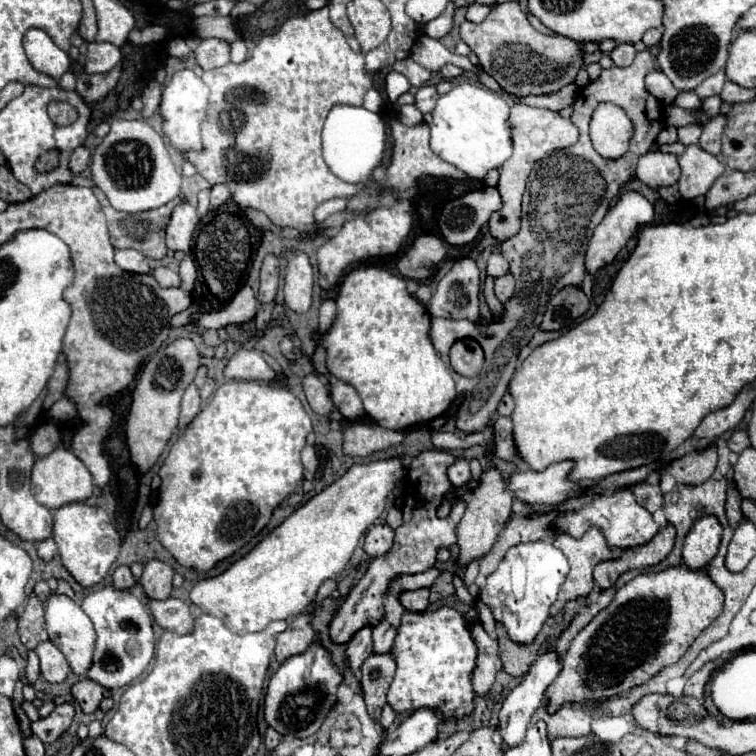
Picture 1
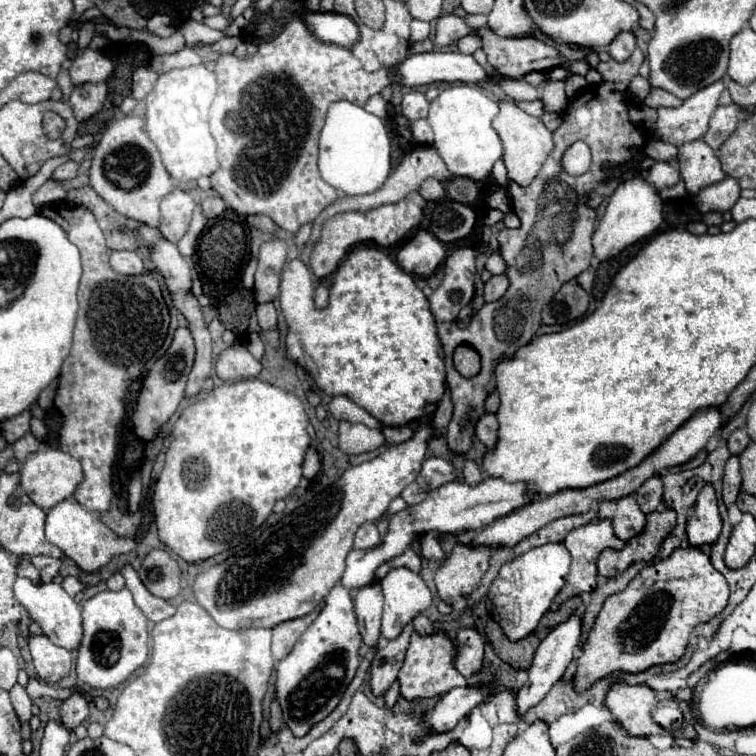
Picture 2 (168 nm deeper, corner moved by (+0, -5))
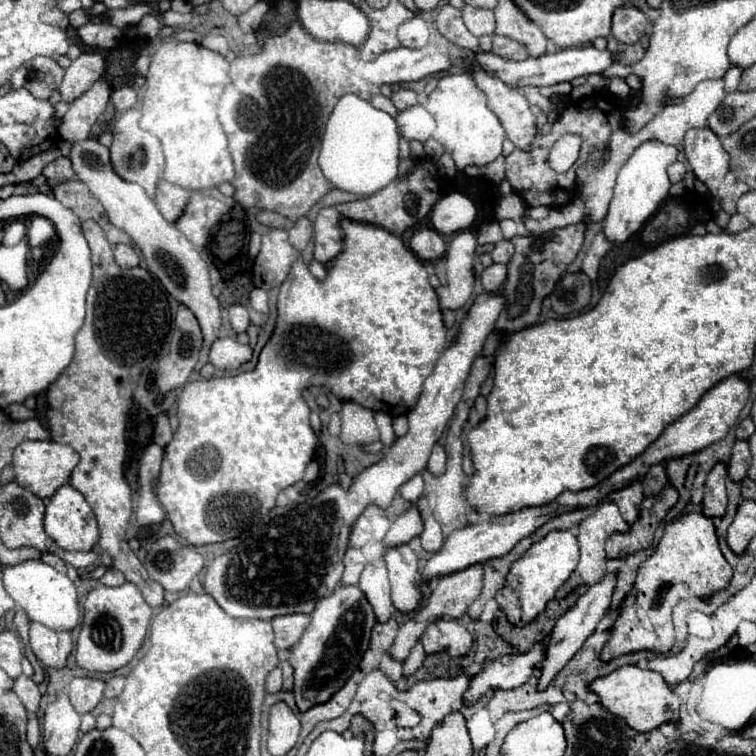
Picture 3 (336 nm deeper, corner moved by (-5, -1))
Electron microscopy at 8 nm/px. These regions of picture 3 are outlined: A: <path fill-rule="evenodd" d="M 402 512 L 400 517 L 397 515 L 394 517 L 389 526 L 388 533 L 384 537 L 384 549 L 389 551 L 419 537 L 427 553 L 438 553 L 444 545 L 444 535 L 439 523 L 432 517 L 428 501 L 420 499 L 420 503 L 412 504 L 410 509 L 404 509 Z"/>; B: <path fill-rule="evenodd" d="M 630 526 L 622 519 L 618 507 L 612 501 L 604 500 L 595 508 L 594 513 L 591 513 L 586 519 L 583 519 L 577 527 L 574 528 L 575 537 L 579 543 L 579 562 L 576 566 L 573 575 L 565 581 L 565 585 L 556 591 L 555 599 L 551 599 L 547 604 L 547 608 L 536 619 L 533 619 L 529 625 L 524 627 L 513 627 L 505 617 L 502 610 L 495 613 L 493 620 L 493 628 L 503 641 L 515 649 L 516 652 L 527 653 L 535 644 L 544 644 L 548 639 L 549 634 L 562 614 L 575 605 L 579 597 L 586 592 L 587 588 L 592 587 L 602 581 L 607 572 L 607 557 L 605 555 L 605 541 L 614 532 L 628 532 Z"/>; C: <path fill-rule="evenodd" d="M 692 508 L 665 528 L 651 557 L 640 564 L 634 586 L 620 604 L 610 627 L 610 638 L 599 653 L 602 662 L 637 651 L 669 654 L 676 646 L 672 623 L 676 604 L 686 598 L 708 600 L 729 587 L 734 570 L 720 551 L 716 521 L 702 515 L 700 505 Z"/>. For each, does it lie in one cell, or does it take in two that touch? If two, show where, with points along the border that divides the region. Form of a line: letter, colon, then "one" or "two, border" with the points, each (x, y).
A: two, border (415, 504), (423, 521), (423, 529), (419, 537)
B: two, border (586, 588), (580, 585), (572, 589), (563, 598), (555, 599)
C: one

